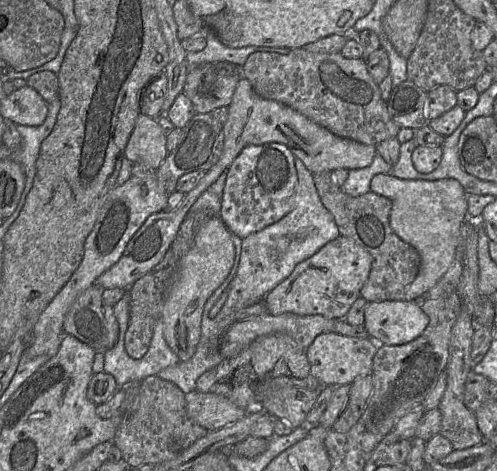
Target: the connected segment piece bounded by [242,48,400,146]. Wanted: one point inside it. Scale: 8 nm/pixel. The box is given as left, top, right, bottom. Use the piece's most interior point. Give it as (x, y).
(337, 93)

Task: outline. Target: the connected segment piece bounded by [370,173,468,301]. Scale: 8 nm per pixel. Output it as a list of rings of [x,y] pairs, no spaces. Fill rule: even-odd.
[[[390,173],[374,175],[370,190],[392,202],[392,230],[414,247],[420,256],[418,274],[404,298],[406,301],[414,301],[434,287],[452,264],[462,224],[468,218],[467,195],[456,179],[400,179]]]

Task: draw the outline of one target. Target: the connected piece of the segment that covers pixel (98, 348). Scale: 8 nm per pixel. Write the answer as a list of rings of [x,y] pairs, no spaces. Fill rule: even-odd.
[[[97,284],[82,292],[66,313],[63,329],[96,352],[105,352],[107,328],[103,309],[103,289]]]

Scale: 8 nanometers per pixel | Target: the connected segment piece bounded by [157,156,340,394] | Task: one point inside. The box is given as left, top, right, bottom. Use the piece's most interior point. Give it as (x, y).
(268, 256)

